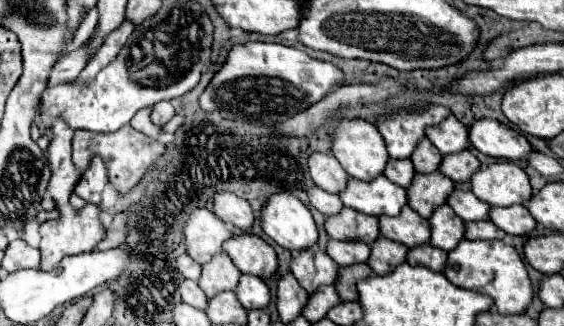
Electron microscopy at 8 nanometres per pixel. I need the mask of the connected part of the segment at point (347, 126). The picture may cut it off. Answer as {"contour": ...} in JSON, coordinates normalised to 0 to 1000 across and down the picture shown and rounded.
{"contour":[[[608,368],[594,393],[590,417],[598,417],[598,423],[587,448],[587,472],[605,497],[605,509],[619,528],[619,540],[658,558],[661,546],[668,546],[683,528],[683,509],[690,497],[690,472],[686,472],[683,429],[665,380],[654,380],[647,368]]]}

